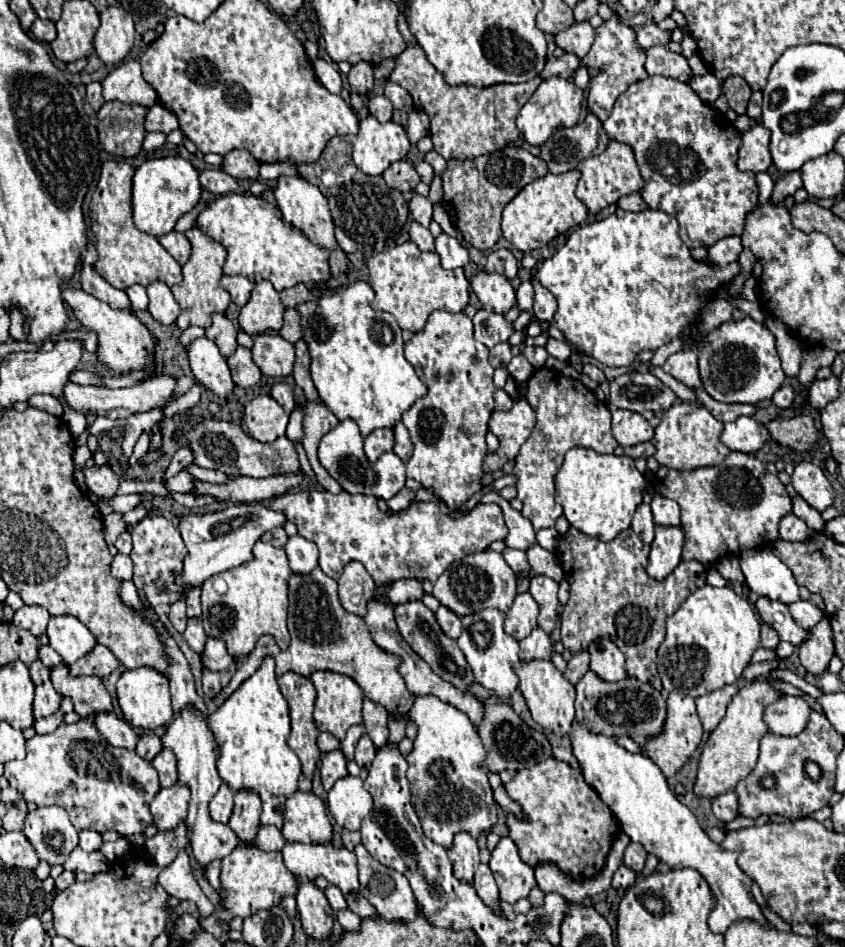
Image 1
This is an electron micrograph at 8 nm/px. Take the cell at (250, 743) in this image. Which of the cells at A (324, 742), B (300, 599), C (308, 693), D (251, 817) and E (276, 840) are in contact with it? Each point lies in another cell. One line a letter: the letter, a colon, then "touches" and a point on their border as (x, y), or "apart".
A: apart
B: touches (234, 689)
C: touches (290, 725)
D: touches (258, 798)
E: touches (271, 826)

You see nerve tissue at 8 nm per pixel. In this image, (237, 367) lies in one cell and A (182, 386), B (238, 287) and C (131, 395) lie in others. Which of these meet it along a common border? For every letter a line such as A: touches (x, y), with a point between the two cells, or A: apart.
A: apart
B: apart
C: apart

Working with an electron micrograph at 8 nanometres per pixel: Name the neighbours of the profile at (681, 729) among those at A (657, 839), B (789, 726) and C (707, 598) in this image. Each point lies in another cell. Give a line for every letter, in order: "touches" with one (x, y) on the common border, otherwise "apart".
A: touches (654, 763)
B: apart
C: touches (683, 694)

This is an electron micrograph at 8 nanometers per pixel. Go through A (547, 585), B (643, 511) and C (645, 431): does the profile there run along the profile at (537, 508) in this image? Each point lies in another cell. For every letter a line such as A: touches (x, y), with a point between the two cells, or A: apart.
A: apart
B: apart
C: touches (610, 427)

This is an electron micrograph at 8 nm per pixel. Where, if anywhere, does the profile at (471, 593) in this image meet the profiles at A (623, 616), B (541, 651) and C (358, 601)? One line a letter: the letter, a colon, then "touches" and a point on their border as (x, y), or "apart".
A: apart
B: apart
C: apart

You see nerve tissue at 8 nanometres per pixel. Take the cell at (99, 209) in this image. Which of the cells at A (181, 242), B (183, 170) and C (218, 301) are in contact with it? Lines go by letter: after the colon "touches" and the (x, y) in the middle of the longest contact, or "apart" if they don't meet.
A: touches (169, 252)
B: touches (132, 211)
C: touches (182, 279)

